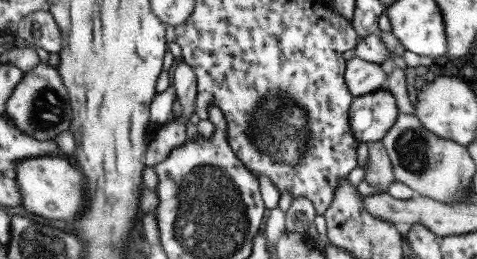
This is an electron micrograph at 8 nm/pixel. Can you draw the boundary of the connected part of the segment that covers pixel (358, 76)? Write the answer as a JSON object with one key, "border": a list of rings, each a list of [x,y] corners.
{"border":[[[356,56],[345,63],[343,80],[353,98],[382,88],[386,89],[387,74],[377,63],[367,62]]]}

